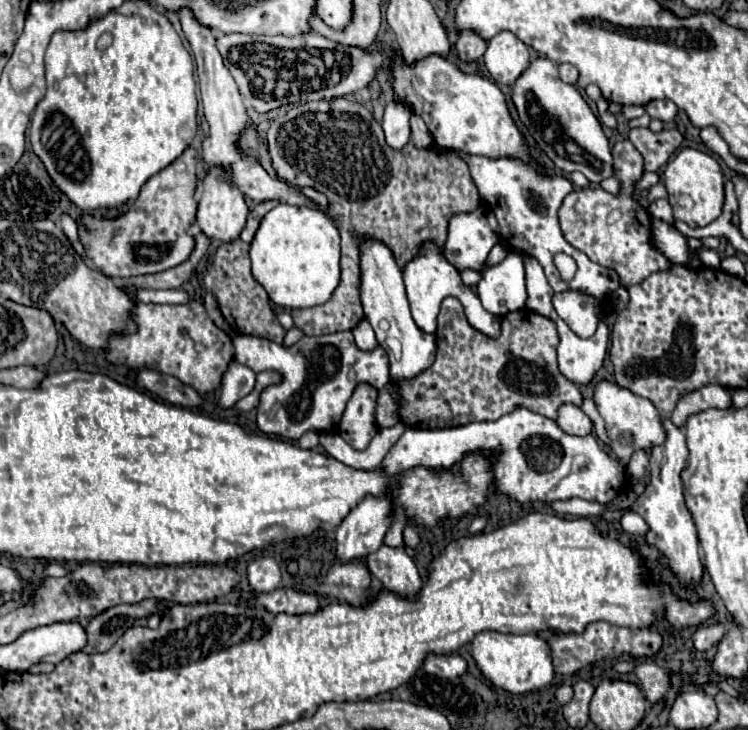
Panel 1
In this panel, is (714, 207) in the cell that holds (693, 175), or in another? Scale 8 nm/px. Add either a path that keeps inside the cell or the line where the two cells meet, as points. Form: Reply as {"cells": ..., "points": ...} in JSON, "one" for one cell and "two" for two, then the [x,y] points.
{"cells":"one","points":[[704,190]]}

